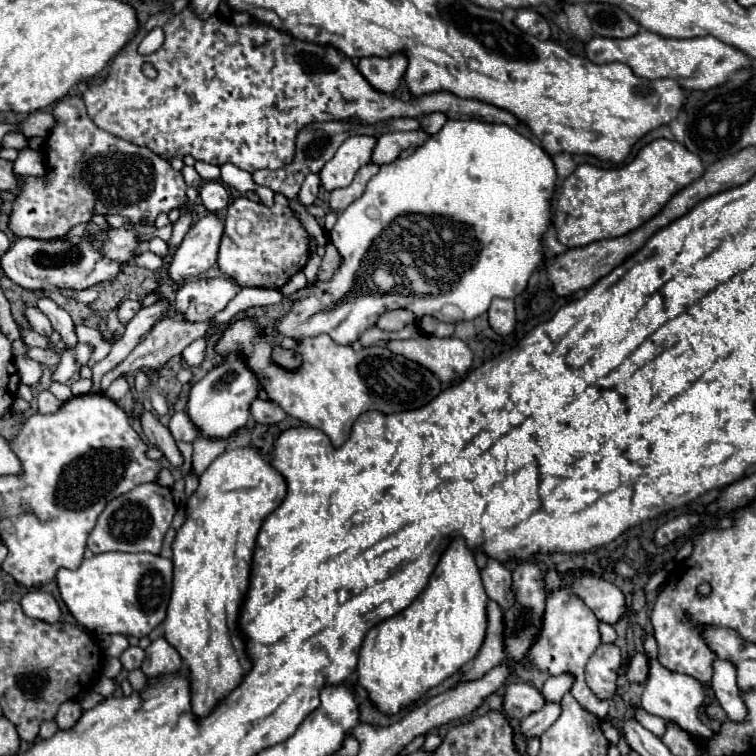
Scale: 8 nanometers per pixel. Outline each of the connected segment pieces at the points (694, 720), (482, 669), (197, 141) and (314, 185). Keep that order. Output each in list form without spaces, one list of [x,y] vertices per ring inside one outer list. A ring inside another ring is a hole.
[[[646,634],[644,636],[644,650],[646,650],[646,656],[650,660],[650,676],[652,678],[652,692],[644,692],[642,694],[642,702],[640,706],[654,714],[654,716],[662,716],[664,720],[674,720],[682,730],[690,732],[692,736],[698,736],[698,740],[706,740],[706,736],[712,736],[714,732],[700,722],[696,710],[698,706],[702,704],[704,700],[704,688],[698,680],[686,676],[686,674],[676,674],[676,672],[670,672],[666,670],[660,662],[658,662],[658,644],[654,640],[652,634]]]
[[[490,600],[488,602],[488,630],[486,630],[486,640],[474,658],[470,666],[464,670],[462,680],[474,680],[484,676],[488,670],[492,670],[496,664],[504,660],[504,644],[502,644],[502,608]]]
[[[184,8],[180,14],[160,12],[154,14],[146,26],[114,56],[110,74],[100,86],[90,86],[84,92],[84,104],[88,108],[88,116],[94,124],[118,138],[124,138],[136,146],[150,148],[162,158],[184,158],[190,154],[194,160],[224,164],[232,162],[234,166],[254,172],[260,168],[278,170],[290,164],[294,154],[296,134],[302,126],[310,122],[328,122],[328,120],[356,120],[360,124],[376,124],[390,118],[402,116],[420,116],[442,112],[452,120],[490,120],[504,122],[510,128],[518,128],[520,122],[506,110],[500,110],[492,104],[484,104],[480,100],[464,100],[450,92],[428,94],[420,98],[412,98],[402,102],[396,96],[382,94],[374,90],[364,76],[356,70],[350,58],[338,52],[332,46],[318,46],[310,42],[298,42],[288,34],[282,34],[270,26],[250,22],[246,26],[234,26],[230,22],[212,16],[208,20],[198,20],[192,8]],[[154,26],[160,26],[166,34],[166,40],[160,50],[150,56],[138,54],[138,44]],[[142,62],[154,64],[158,76],[154,80],[142,74]]]
[[[308,174],[302,182],[302,190],[300,190],[300,202],[302,204],[312,204],[318,198],[318,190],[320,190],[320,176],[318,174]]]

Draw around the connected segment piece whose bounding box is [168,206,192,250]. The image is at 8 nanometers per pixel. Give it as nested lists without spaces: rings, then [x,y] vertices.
[[[184,206],[184,208],[182,208],[182,214],[180,214],[180,218],[178,218],[178,222],[174,222],[174,228],[172,228],[172,240],[168,242],[170,250],[176,248],[176,246],[182,242],[182,238],[184,238],[186,232],[190,230],[190,226],[192,226],[192,214],[190,214],[190,208]]]

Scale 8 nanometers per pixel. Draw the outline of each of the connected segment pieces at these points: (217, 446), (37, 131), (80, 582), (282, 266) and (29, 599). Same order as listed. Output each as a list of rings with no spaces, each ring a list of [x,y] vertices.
[[[202,436],[198,440],[194,440],[194,456],[192,456],[194,474],[200,476],[214,462],[214,458],[224,452],[226,444],[232,440],[234,440],[232,436],[228,440],[210,440],[210,438],[202,438]]]
[[[36,112],[36,114],[30,114],[20,126],[22,126],[22,134],[28,138],[34,138],[34,136],[46,138],[54,130],[54,124],[56,124],[56,118],[52,112]]]
[[[104,552],[84,560],[76,570],[58,570],[56,582],[72,616],[90,632],[142,638],[166,616],[172,590],[172,560],[148,552]]]
[[[274,194],[272,206],[240,196],[226,208],[226,228],[220,242],[218,268],[242,288],[282,288],[296,272],[306,266],[308,260],[310,236],[300,218],[288,206],[288,198],[282,194]]]
[[[32,590],[22,598],[22,610],[26,616],[48,622],[48,624],[56,624],[60,622],[60,606],[54,600],[52,594],[42,592],[42,590]]]

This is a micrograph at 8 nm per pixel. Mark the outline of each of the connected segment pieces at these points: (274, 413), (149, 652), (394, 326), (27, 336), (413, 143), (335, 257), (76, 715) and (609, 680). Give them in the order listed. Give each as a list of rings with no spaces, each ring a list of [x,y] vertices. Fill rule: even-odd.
[[[256,398],[252,402],[252,408],[250,408],[250,414],[254,416],[256,422],[260,424],[274,424],[274,422],[280,422],[284,420],[286,412],[272,400],[262,400],[262,398]]]
[[[158,638],[146,648],[146,660],[140,670],[148,680],[150,676],[168,676],[170,672],[182,670],[182,660],[180,654],[164,638]]]
[[[388,310],[384,312],[380,318],[378,318],[378,328],[380,330],[402,330],[404,326],[408,324],[414,324],[416,322],[416,316],[410,312],[410,310]]]
[[[26,328],[26,330],[20,330],[20,334],[22,334],[22,338],[24,338],[24,342],[28,344],[28,346],[40,346],[40,348],[48,348],[48,338],[44,338],[44,336],[40,336],[40,334],[36,334],[34,330],[30,330],[30,328]]]
[[[414,130],[414,132],[388,132],[378,136],[378,144],[372,152],[372,162],[382,166],[394,162],[402,150],[406,148],[420,148],[426,140],[430,138],[428,132],[424,130]]]
[[[332,242],[326,244],[326,256],[322,258],[322,268],[318,272],[318,280],[330,280],[330,276],[334,276],[334,272],[340,268],[342,256],[340,252],[334,248]]]
[[[74,700],[64,702],[64,704],[60,706],[58,714],[56,714],[56,724],[58,724],[58,728],[60,728],[60,730],[70,730],[70,728],[80,720],[82,712],[84,712],[84,710],[80,708],[78,702],[74,702]]]
[[[600,644],[586,664],[584,678],[588,688],[600,698],[608,700],[616,694],[616,680],[620,668],[620,648],[616,644]]]

